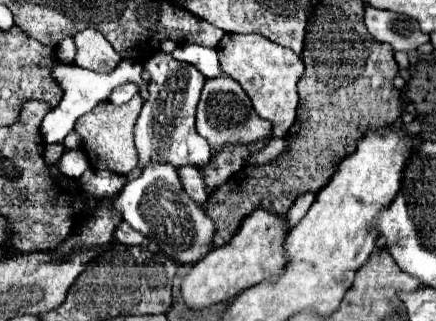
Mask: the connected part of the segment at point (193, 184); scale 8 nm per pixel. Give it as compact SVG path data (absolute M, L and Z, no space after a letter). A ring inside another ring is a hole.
M180 167L178 173L180 173L180 179L182 179L182 185L184 185L186 193L190 193L190 197L196 203L204 205L208 201L208 197L210 197L210 191L208 191L200 171L196 167Z

